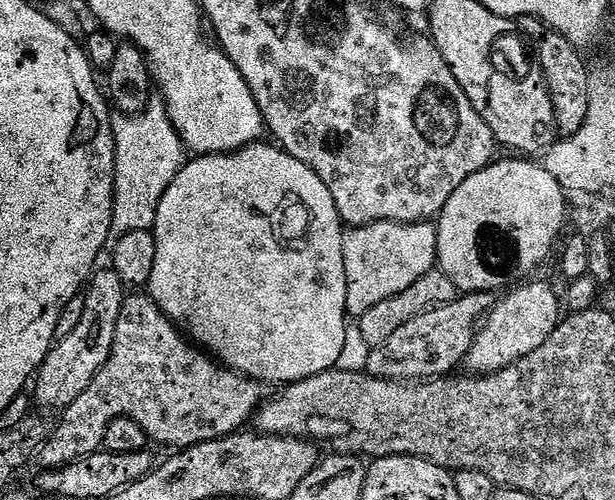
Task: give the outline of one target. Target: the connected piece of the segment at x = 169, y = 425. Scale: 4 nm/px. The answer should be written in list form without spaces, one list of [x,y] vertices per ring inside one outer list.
[[[133,291],[128,294],[123,303],[123,311],[119,311],[119,323],[115,327],[115,343],[111,347],[111,355],[107,359],[104,367],[97,372],[95,379],[91,383],[91,387],[87,387],[87,391],[83,391],[83,395],[79,395],[79,399],[75,399],[75,403],[71,403],[60,414],[61,422],[50,432],[49,436],[45,438],[41,448],[35,454],[36,464],[41,464],[40,467],[45,471],[52,471],[54,469],[62,469],[65,465],[74,465],[79,459],[83,459],[87,455],[98,452],[102,448],[101,445],[105,441],[105,436],[109,433],[109,424],[112,421],[117,421],[120,417],[130,417],[143,432],[149,437],[154,437],[161,445],[174,445],[174,450],[180,451],[183,449],[190,449],[193,445],[198,445],[204,441],[211,439],[219,439],[220,437],[229,437],[231,434],[244,430],[245,425],[254,420],[256,410],[260,409],[263,402],[266,400],[267,392],[266,386],[262,382],[254,381],[245,376],[244,373],[237,373],[234,369],[226,369],[224,365],[218,363],[210,354],[206,353],[204,349],[193,344],[184,332],[178,326],[174,325],[173,321],[164,311],[153,302],[153,298],[145,291]]]

